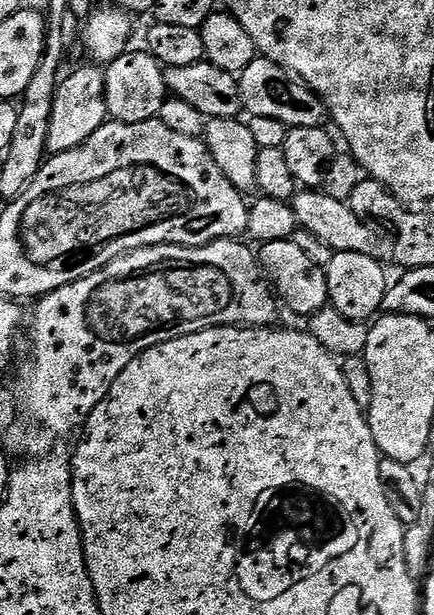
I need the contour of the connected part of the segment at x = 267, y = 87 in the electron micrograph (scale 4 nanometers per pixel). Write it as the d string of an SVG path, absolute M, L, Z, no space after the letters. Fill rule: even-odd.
M260 56L239 75L241 84L241 104L246 115L258 118L271 116L287 127L321 126L327 118L327 111L320 96L306 86L300 78L284 70L279 64Z

